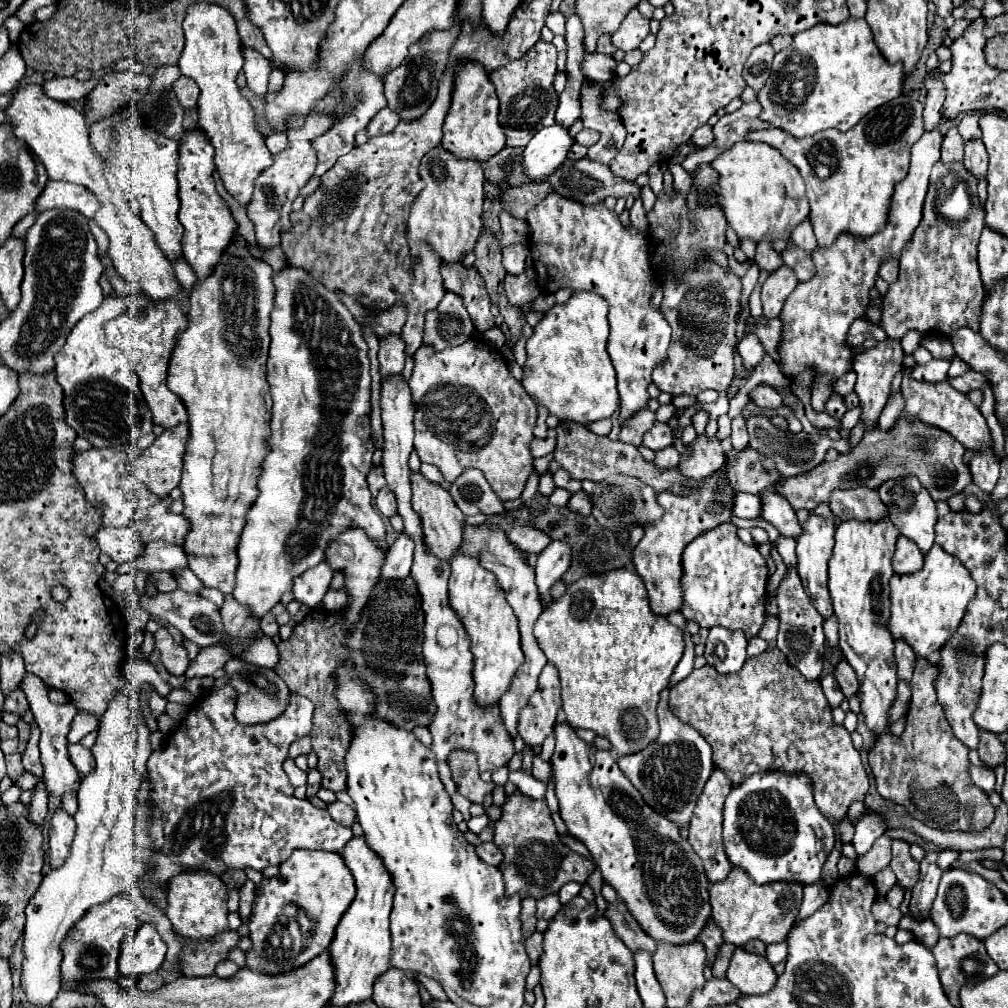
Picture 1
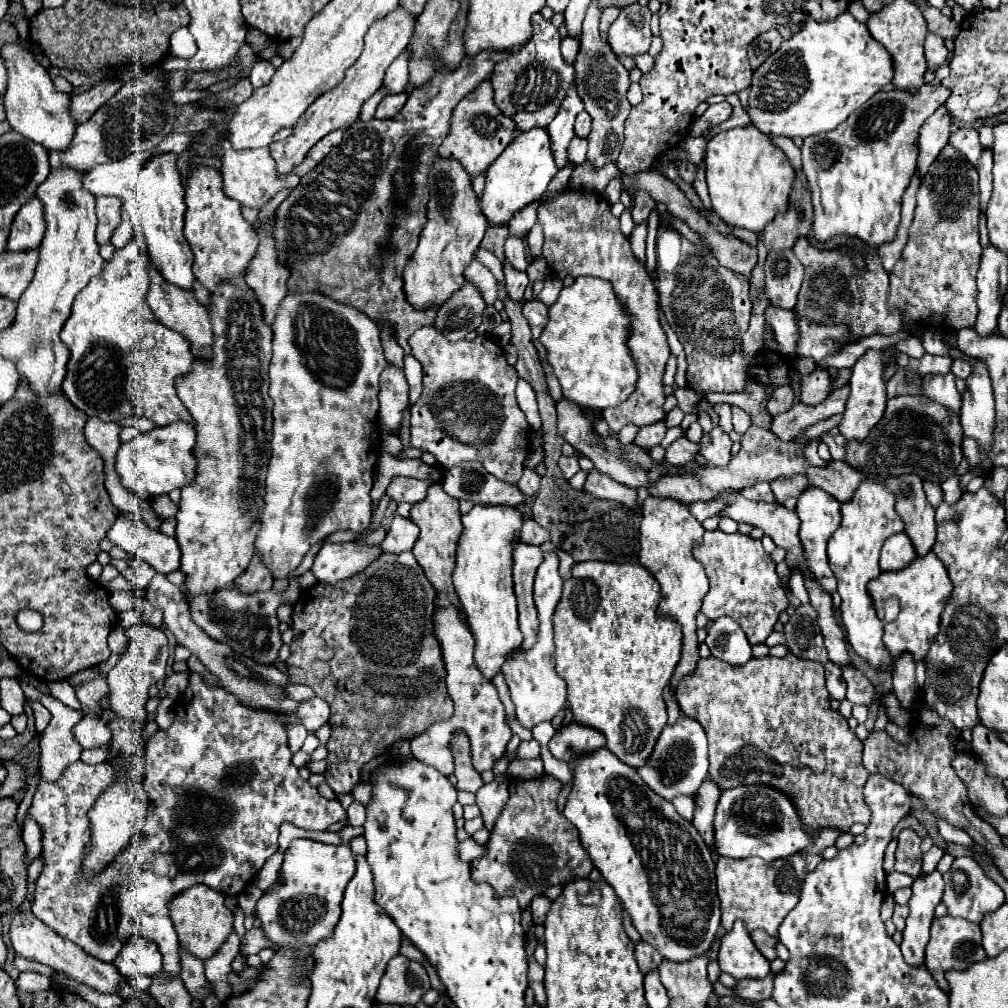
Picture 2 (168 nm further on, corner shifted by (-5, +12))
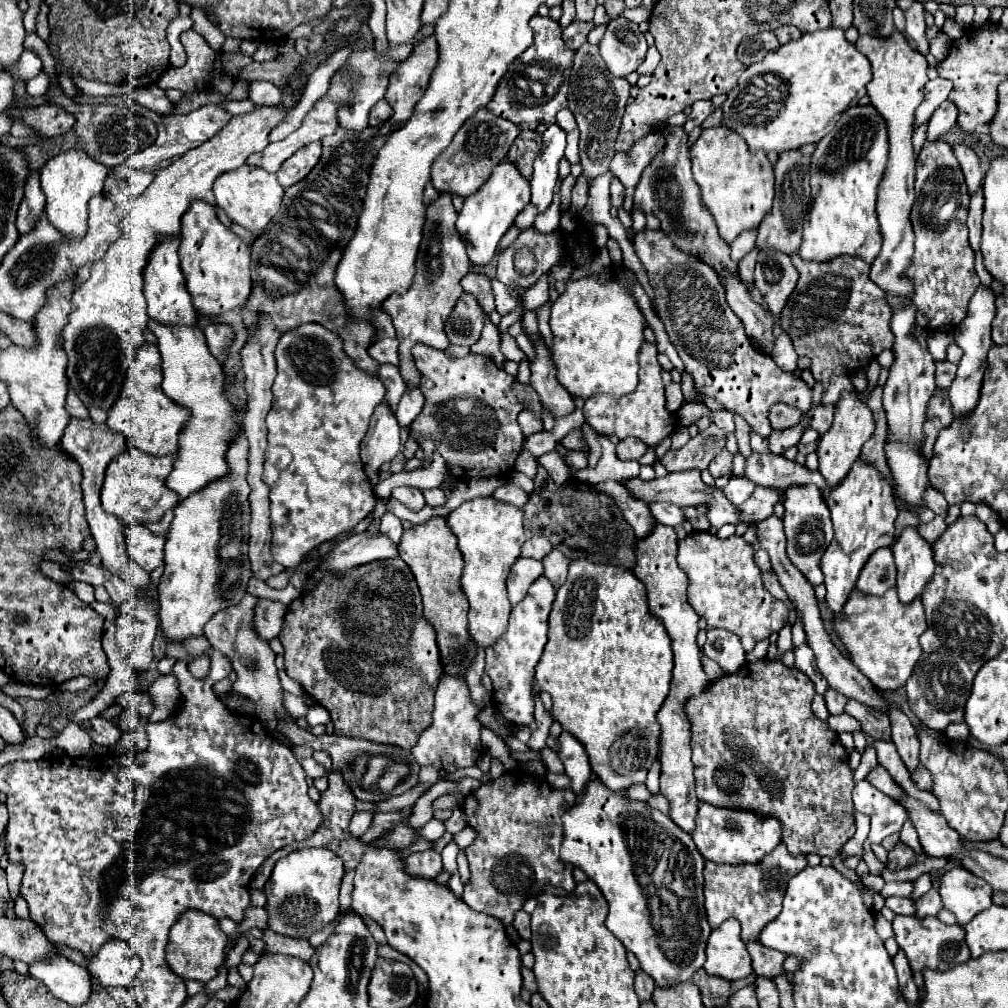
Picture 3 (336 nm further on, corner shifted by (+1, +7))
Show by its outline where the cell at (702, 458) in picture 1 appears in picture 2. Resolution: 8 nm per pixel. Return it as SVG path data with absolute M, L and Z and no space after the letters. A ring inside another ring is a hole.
M716 424L712 432L704 434L700 440L702 456L708 466L726 466L730 460L730 436Z

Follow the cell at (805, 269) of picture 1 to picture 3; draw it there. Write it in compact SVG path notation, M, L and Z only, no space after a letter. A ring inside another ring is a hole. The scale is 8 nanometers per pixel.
M798 253L790 255L794 267L800 273L798 285L794 293L788 297L786 307L782 309L780 321L784 331L792 337L796 353L812 359L814 379L828 387L832 375L852 375L852 369L866 367L872 359L876 359L884 349L894 345L894 333L890 329L892 309L882 293L882 289L870 279L870 265L858 257L840 255L830 261L806 261Z

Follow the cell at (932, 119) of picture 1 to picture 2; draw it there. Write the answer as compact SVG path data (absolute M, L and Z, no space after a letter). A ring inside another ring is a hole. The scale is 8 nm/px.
M928 32L926 42L924 42L924 50L926 50L926 60L928 60L930 70L936 72L938 80L944 80L950 74L948 50L944 46L944 38L934 32Z

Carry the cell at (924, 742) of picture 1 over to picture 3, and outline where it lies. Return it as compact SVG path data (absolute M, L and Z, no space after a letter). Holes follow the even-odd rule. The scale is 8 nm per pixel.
M918 765L918 767L914 769L912 781L916 783L916 787L918 787L918 789L932 791L932 773L928 773L928 769L924 769L922 765Z

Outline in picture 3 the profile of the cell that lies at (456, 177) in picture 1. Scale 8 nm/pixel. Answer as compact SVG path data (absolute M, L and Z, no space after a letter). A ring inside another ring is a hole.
M438 193L438 197L428 203L426 209L426 223L424 223L424 237L420 243L418 259L416 259L416 275L412 285L406 293L394 293L390 295L382 307L392 317L392 323L396 327L396 337L400 341L400 373L404 381L410 385L418 385L418 371L414 369L412 359L412 345L414 343L426 343L436 349L446 349L450 345L448 337L444 335L444 321L454 309L458 297L462 295L462 277L470 271L470 259L466 251L466 241L456 229L458 211L452 205L450 193Z

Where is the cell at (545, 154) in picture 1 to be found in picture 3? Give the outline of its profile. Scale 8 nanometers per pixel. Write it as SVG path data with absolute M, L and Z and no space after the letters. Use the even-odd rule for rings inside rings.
M510 159L500 161L492 169L490 181L486 181L486 185L482 185L482 189L478 189L478 193L472 193L470 197L466 197L464 207L458 213L456 227L462 233L462 237L466 239L466 243L472 245L468 251L472 265L486 265L492 261L492 257L498 249L498 241L502 239L502 235L508 231L508 227L514 223L518 213L528 203L530 203L530 181L524 179L524 175L516 167L516 163L512 163Z

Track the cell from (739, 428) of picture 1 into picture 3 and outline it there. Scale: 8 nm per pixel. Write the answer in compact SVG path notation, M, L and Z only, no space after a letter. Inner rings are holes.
M716 411L712 417L712 423L718 425L724 433L734 433L734 419L732 419L732 413L728 411Z

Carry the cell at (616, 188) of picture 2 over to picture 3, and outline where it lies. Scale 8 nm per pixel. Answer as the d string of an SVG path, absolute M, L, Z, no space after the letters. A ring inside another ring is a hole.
M614 177L612 179L612 183L610 183L610 197L612 197L612 205L616 207L616 209L620 209L622 207L622 201L624 201L624 185L620 183L620 179L618 177Z

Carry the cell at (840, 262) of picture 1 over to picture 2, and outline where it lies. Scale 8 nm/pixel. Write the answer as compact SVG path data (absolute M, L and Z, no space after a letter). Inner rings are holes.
M940 106L920 128L918 136L920 176L926 174L928 166L938 158L940 150L948 144L950 130L952 130L952 116L946 106Z

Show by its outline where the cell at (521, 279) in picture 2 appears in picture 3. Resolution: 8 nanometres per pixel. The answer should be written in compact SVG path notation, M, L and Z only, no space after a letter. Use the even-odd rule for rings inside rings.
M492 279L492 291L496 297L496 311L500 315L506 315L516 307L516 297L518 297L516 289L510 289L508 285L500 283L498 279Z

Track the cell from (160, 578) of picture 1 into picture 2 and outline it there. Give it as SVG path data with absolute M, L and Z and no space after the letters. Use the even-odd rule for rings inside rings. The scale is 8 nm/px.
M132 560L128 570L122 572L122 576L128 582L132 582L134 586L138 586L138 588L146 588L154 574L156 574L156 570L152 566L148 566L148 564L144 564L144 560Z

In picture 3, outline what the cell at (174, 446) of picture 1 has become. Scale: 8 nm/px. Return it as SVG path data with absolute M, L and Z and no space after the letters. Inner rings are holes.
M126 449L118 457L114 457L106 469L106 479L102 485L102 507L124 519L126 525L138 525L138 523L154 523L162 519L166 509L172 509L178 505L180 497L176 491L166 487L166 477L174 469L176 453L166 457L152 457L138 449Z

